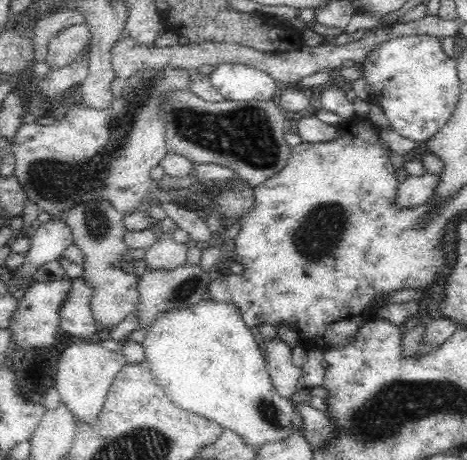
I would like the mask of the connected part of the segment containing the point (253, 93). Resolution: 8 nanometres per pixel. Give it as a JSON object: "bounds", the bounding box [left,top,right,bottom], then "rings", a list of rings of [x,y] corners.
{"bounds":[210,61,278,101],"rings":[[[222,61],[210,73],[211,85],[228,101],[272,100],[278,89],[278,83],[268,72],[260,68],[232,65],[232,61]]]}

